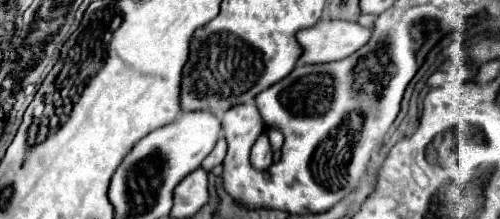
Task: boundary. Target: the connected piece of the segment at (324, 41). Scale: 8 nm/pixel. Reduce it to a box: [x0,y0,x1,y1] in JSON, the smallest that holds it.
[296,20,370,64]

